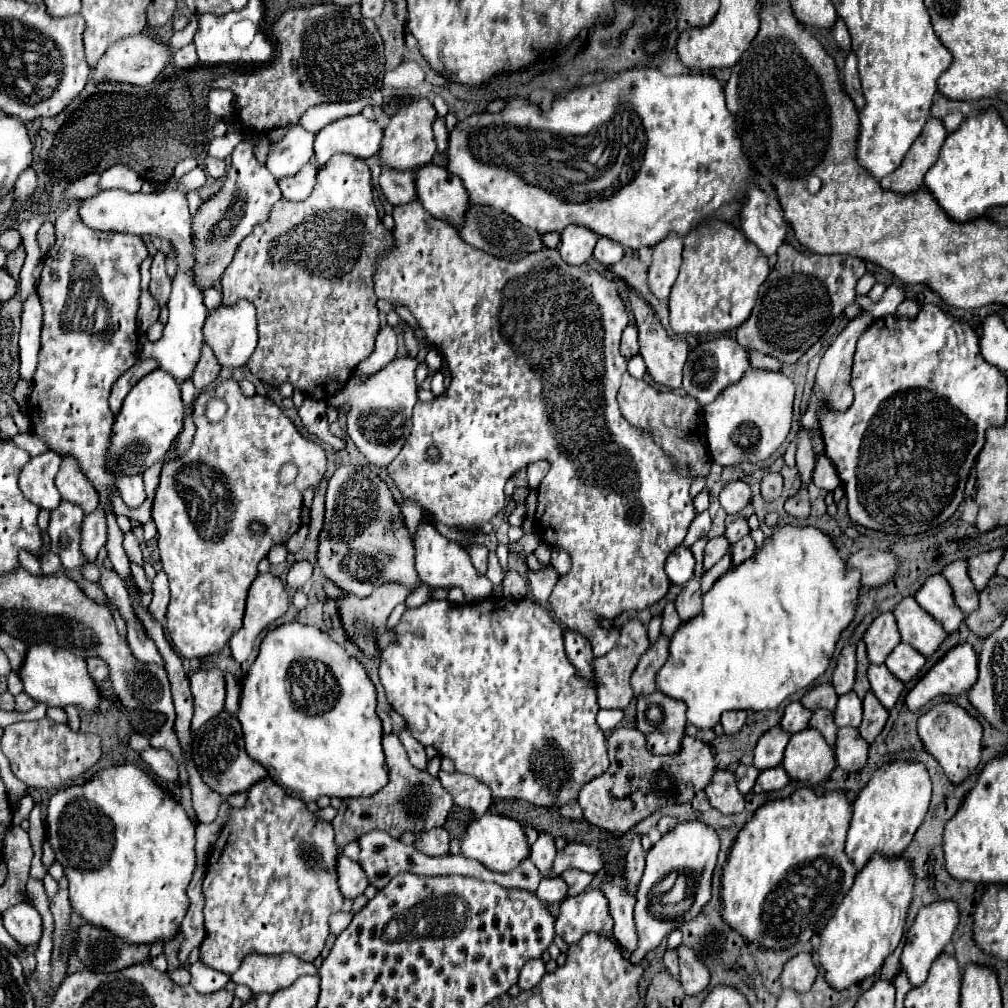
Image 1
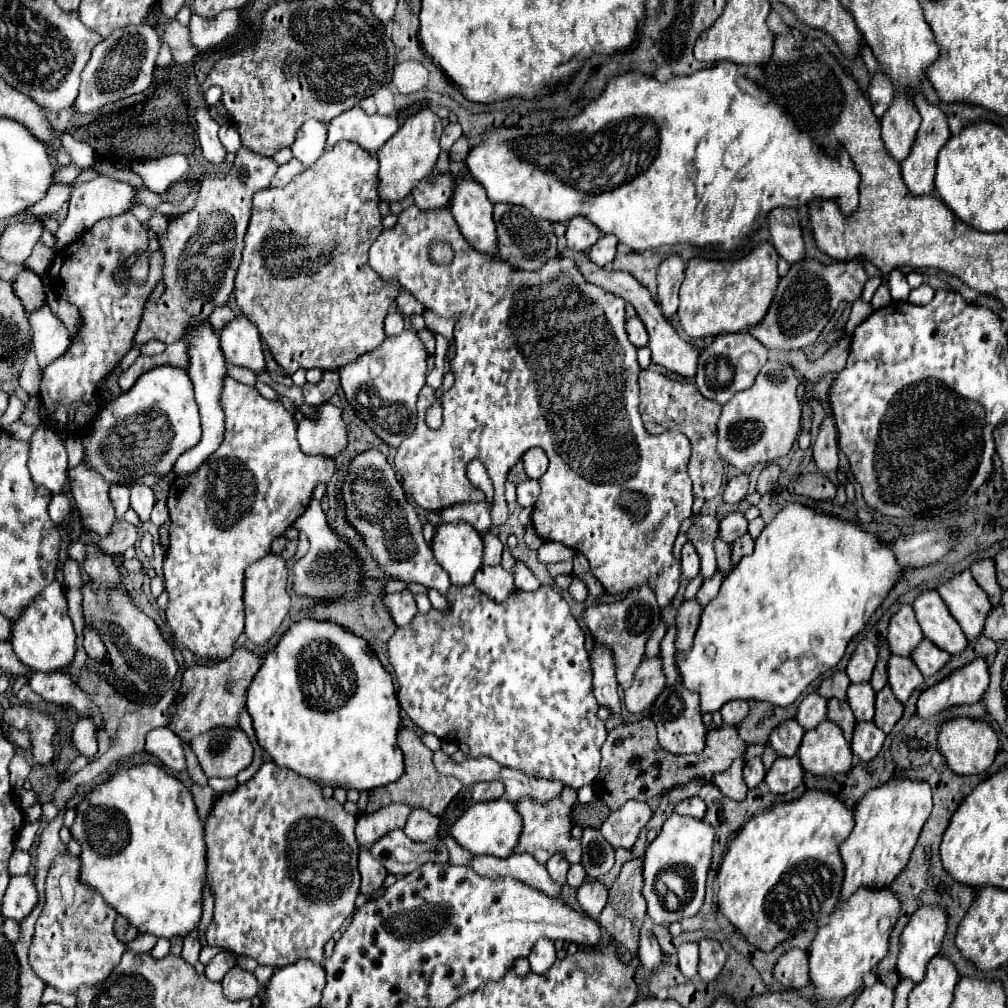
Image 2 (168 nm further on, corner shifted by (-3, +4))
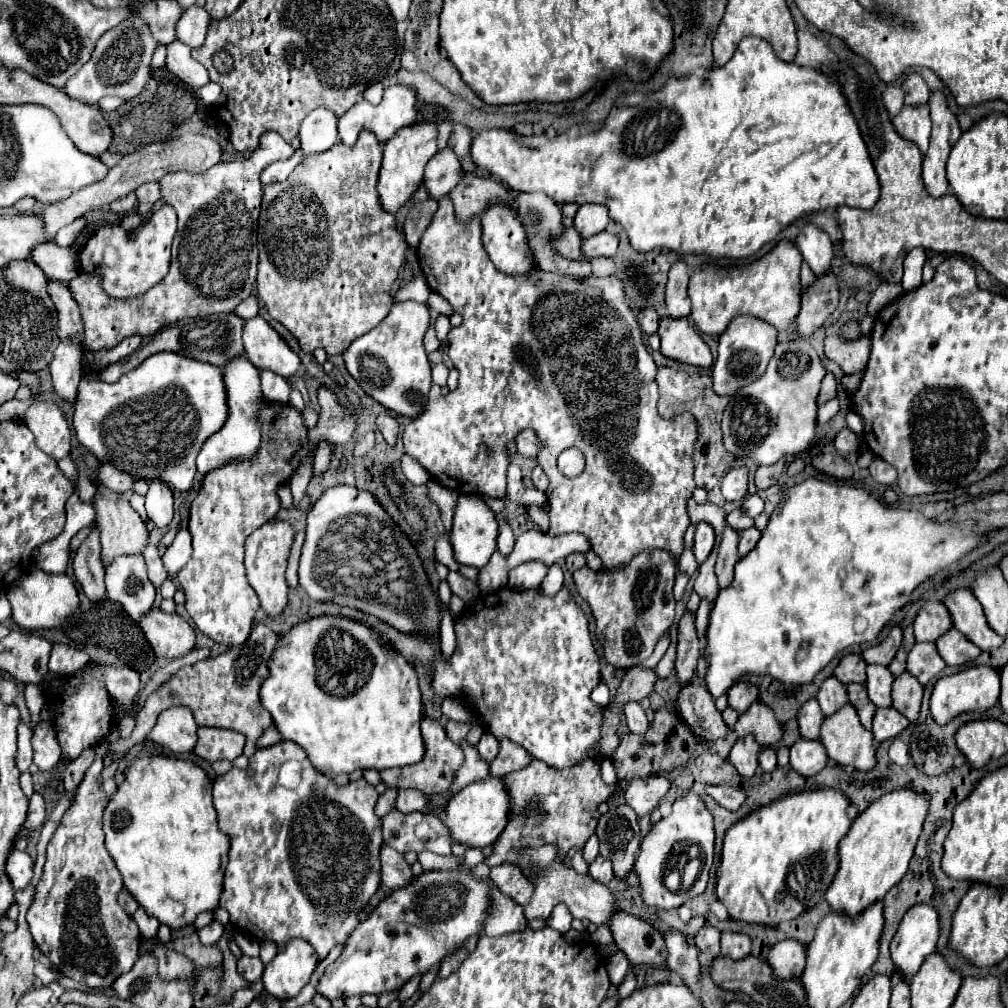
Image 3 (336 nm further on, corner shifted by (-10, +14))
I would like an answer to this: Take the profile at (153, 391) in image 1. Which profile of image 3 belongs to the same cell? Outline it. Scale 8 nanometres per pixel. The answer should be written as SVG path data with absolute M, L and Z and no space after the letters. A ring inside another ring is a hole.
M160 352L136 370L122 376L116 384L100 382L94 372L86 372L78 386L78 400L74 412L74 430L80 440L98 460L108 462L136 480L160 480L178 492L188 492L194 486L196 454L226 420L226 390L222 370L218 366L198 362L180 354Z

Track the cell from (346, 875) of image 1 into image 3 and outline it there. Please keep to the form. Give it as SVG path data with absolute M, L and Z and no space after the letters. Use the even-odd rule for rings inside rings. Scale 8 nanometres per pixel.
M388 846L380 848L380 874L382 874L382 884L390 890L406 886L414 878L410 866L400 856L400 852L390 850Z

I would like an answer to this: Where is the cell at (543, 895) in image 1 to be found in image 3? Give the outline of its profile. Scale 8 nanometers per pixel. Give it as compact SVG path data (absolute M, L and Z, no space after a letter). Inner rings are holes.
M592 836L592 838L586 842L586 846L584 846L584 860L586 860L588 864L592 864L592 862L596 860L596 856L598 856L598 838Z

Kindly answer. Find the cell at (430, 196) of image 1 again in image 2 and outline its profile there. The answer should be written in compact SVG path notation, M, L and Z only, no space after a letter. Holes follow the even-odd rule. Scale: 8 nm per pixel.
M463 176L455 186L449 210L471 248L491 258L499 258L493 202L487 198L481 184L477 184L471 176Z

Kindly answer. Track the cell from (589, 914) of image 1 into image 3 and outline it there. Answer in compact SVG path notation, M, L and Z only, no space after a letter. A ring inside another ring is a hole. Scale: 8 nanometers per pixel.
M598 856L592 864L590 864L590 870L588 874L604 884L608 884L612 878L614 878L614 870L612 870L612 862L608 862L608 858L602 858Z

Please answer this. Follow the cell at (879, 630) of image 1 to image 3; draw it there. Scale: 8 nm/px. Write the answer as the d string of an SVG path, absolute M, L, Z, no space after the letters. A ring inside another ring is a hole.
M926 600L922 602L922 608L918 610L912 626L916 642L936 642L944 632L952 628L952 620L942 602Z

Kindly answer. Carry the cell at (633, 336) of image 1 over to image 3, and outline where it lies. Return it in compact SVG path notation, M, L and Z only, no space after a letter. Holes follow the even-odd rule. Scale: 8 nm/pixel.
M644 308L638 314L638 322L640 322L640 328L644 334L656 334L658 320L660 320L660 314L656 312L656 308Z

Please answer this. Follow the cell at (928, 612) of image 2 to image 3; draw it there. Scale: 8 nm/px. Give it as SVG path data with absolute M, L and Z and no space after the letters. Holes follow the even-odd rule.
M954 590L944 598L944 604L952 614L952 626L980 650L994 650L1004 642L1004 638L992 632L986 624L984 612L970 590Z

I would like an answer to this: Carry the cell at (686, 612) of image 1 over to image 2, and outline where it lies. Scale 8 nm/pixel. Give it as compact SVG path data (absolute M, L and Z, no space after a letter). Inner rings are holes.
M685 600L677 612L677 638L675 638L675 648L677 654L689 652L693 644L695 630L699 626L699 616L701 616L701 606L697 606L695 600Z

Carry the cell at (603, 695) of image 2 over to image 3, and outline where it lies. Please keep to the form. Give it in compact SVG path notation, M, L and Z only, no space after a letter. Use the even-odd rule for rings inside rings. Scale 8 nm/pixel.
M628 702L624 704L624 716L626 716L626 724L628 724L628 730L632 734L644 734L648 730L648 718L646 718L646 712L642 710L642 706L638 702Z

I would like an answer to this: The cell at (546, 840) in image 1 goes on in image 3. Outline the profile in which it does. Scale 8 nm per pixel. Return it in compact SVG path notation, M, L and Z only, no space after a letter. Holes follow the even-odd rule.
M576 848L568 850L564 862L566 862L566 866L574 868L578 874L586 874L586 872L588 872L588 864L586 864L584 858L582 858L582 850L576 850Z

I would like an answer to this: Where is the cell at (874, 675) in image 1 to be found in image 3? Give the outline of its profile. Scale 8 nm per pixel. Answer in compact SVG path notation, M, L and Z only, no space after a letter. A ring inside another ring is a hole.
M914 644L914 648L908 652L906 658L906 670L920 682L928 684L938 672L946 668L944 660L936 652L934 644Z

